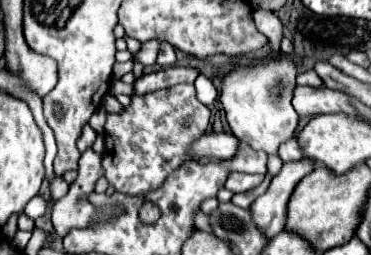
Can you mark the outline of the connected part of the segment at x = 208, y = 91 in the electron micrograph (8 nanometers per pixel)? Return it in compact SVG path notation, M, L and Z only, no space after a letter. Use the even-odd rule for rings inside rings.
M200 74L200 76L196 78L194 86L196 86L196 96L198 96L198 100L200 100L202 104L206 104L206 106L212 106L214 100L218 98L218 92L216 92L216 88L212 86L212 82L210 82L206 76Z

